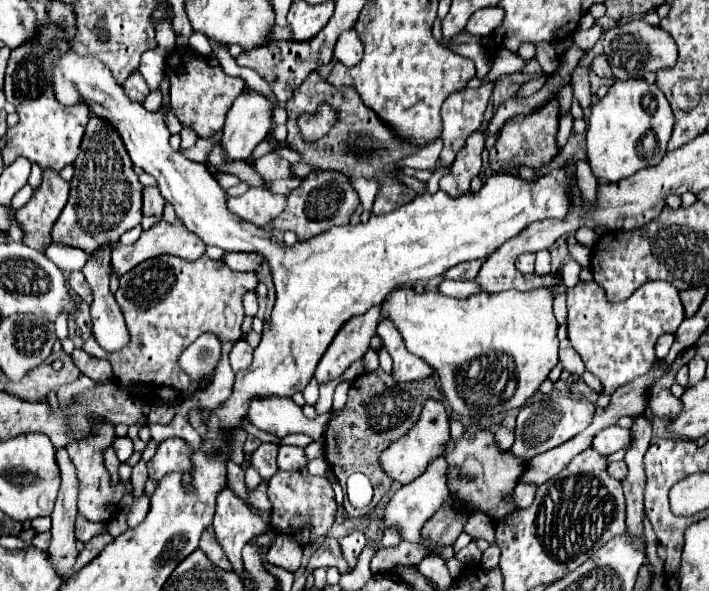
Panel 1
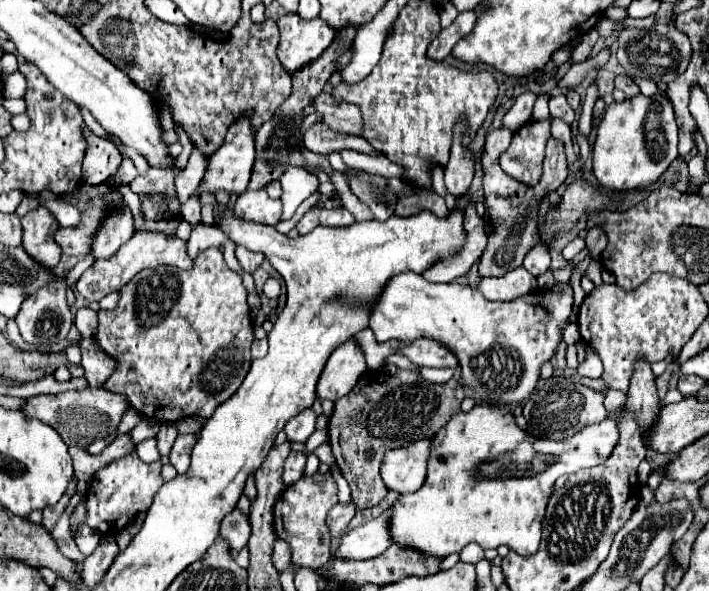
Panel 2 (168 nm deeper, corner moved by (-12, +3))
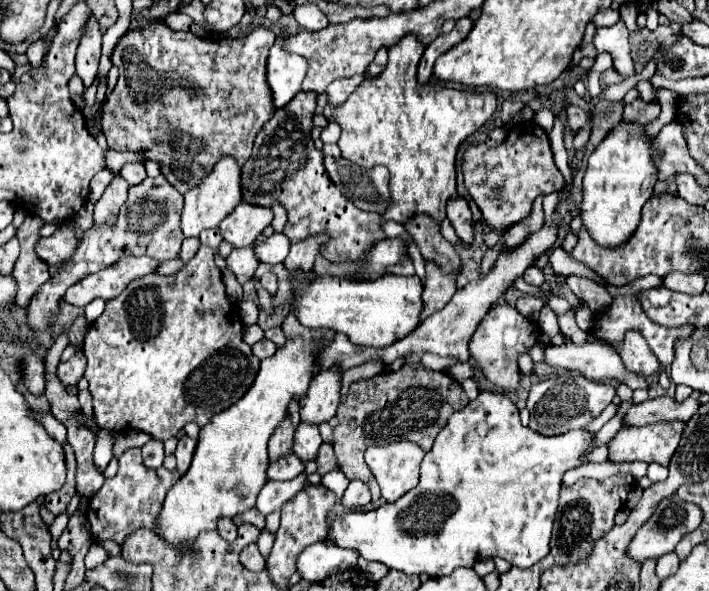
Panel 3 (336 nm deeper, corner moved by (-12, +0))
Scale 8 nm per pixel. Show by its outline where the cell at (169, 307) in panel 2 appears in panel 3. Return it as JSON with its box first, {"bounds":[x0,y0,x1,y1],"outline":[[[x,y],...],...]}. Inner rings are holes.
{"bounds":[84,246,260,440],"outline":[[[200,246],[196,256],[178,274],[142,276],[132,280],[120,296],[108,300],[102,316],[88,330],[84,354],[88,358],[84,376],[94,398],[98,426],[114,432],[136,428],[158,440],[176,436],[186,422],[208,424],[216,412],[230,408],[230,404],[246,394],[260,366],[260,360],[242,340],[238,308],[228,298],[222,272],[214,264],[214,254],[208,246]]]}

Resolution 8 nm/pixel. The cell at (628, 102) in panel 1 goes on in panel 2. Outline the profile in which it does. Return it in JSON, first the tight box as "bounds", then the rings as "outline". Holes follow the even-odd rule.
{"bounds":[592,95,678,193],"outline":[[[638,95],[638,97],[630,99],[630,105],[626,99],[622,103],[614,103],[606,109],[606,113],[598,125],[598,135],[596,135],[594,149],[592,149],[592,173],[602,189],[620,191],[620,193],[644,191],[650,185],[654,185],[662,177],[662,173],[668,169],[668,165],[678,157],[676,145],[678,145],[678,125],[676,125],[676,117],[674,117],[674,109],[672,109],[670,101],[656,103],[650,97]]]}

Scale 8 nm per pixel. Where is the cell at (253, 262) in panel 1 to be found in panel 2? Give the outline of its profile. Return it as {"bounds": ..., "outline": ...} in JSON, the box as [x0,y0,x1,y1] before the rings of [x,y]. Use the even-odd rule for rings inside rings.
{"bounds":[236,245,264,273],"outline":[[[240,245],[240,247],[236,247],[236,259],[240,261],[244,271],[254,273],[260,267],[260,263],[264,261],[264,255],[262,253],[252,253],[252,251],[248,251],[246,247]]]}

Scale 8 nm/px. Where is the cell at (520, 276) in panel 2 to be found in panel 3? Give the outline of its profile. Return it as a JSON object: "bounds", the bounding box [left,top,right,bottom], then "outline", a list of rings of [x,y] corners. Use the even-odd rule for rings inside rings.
{"bounds":[516,296,544,320],"outline":[[[524,296],[524,298],[518,298],[518,300],[516,300],[516,308],[518,308],[524,316],[534,318],[534,320],[538,320],[538,314],[540,314],[540,308],[542,308],[542,306],[544,306],[542,300],[536,298],[536,296]]]}

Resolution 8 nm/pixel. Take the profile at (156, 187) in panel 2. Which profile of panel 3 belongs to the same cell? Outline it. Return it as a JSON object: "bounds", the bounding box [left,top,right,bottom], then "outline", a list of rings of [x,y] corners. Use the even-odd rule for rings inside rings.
{"bounds":[122,164,146,184],"outline":[[[124,164],[122,168],[122,176],[128,184],[140,184],[146,180],[146,168],[144,164]]]}

